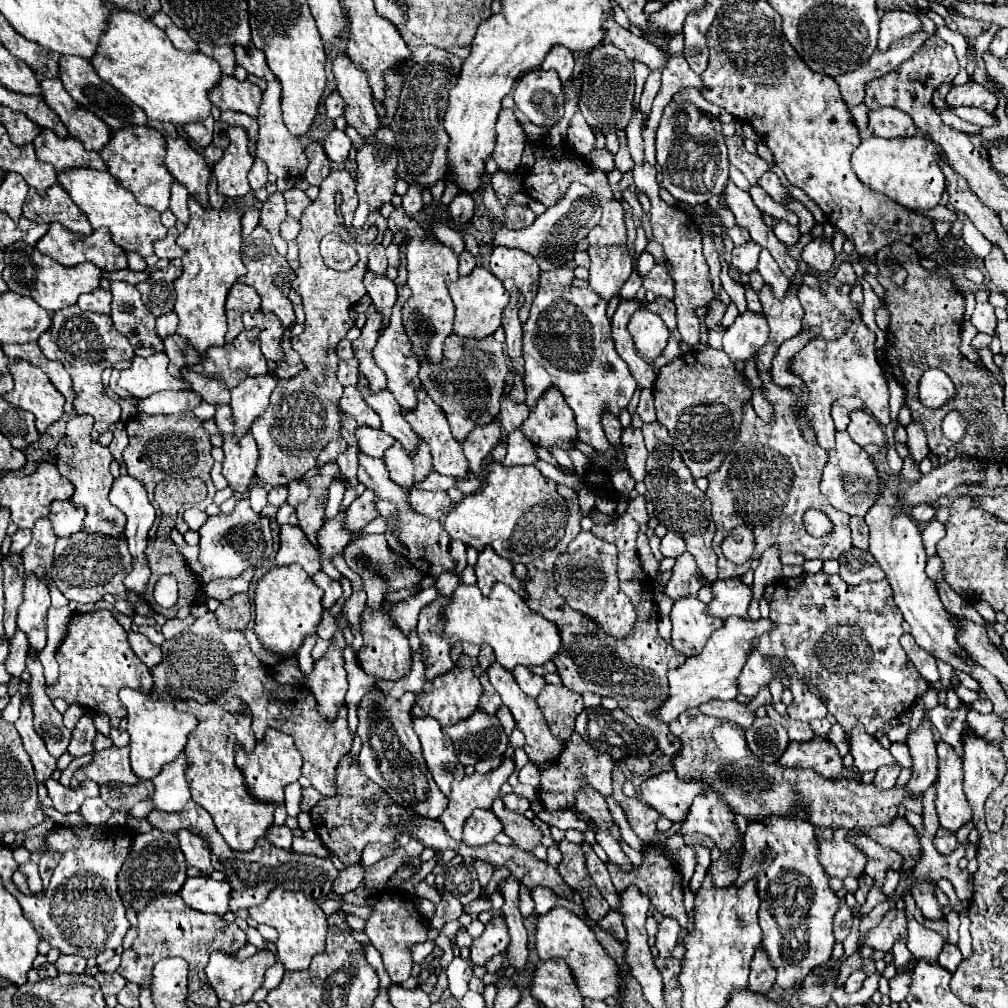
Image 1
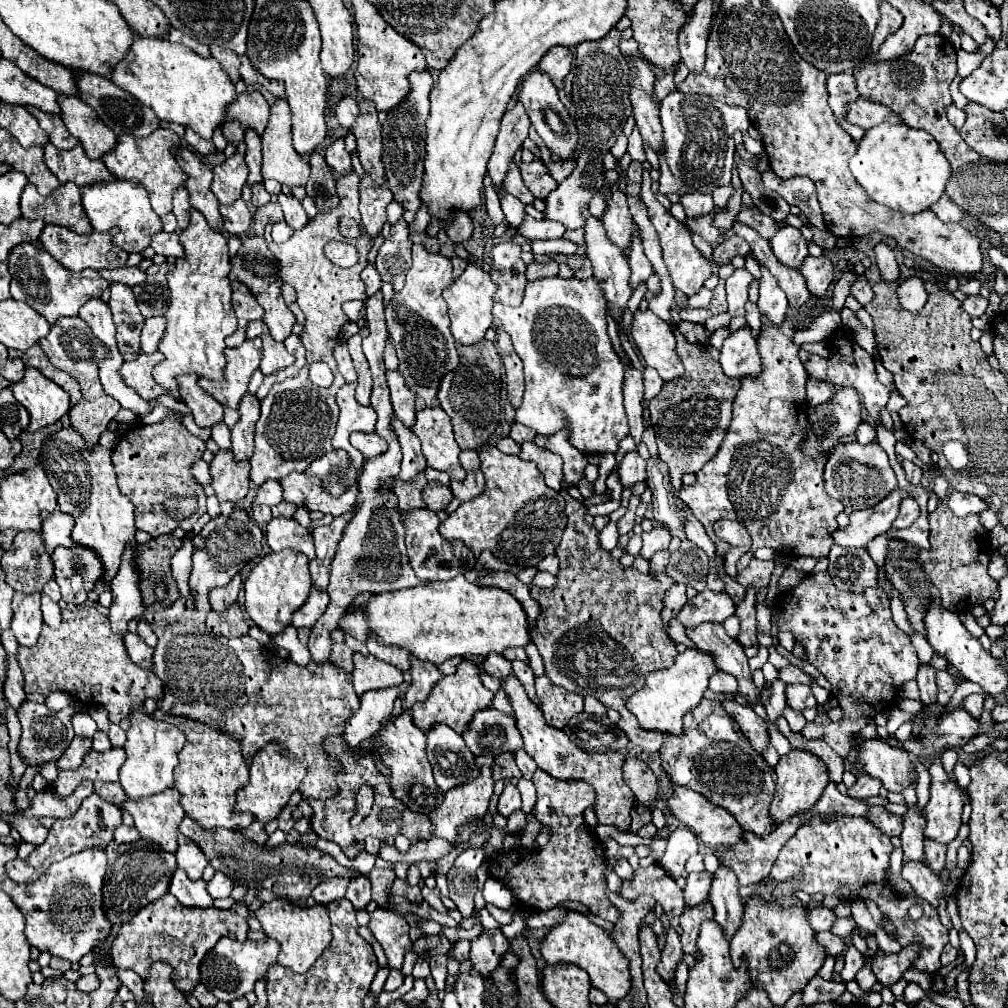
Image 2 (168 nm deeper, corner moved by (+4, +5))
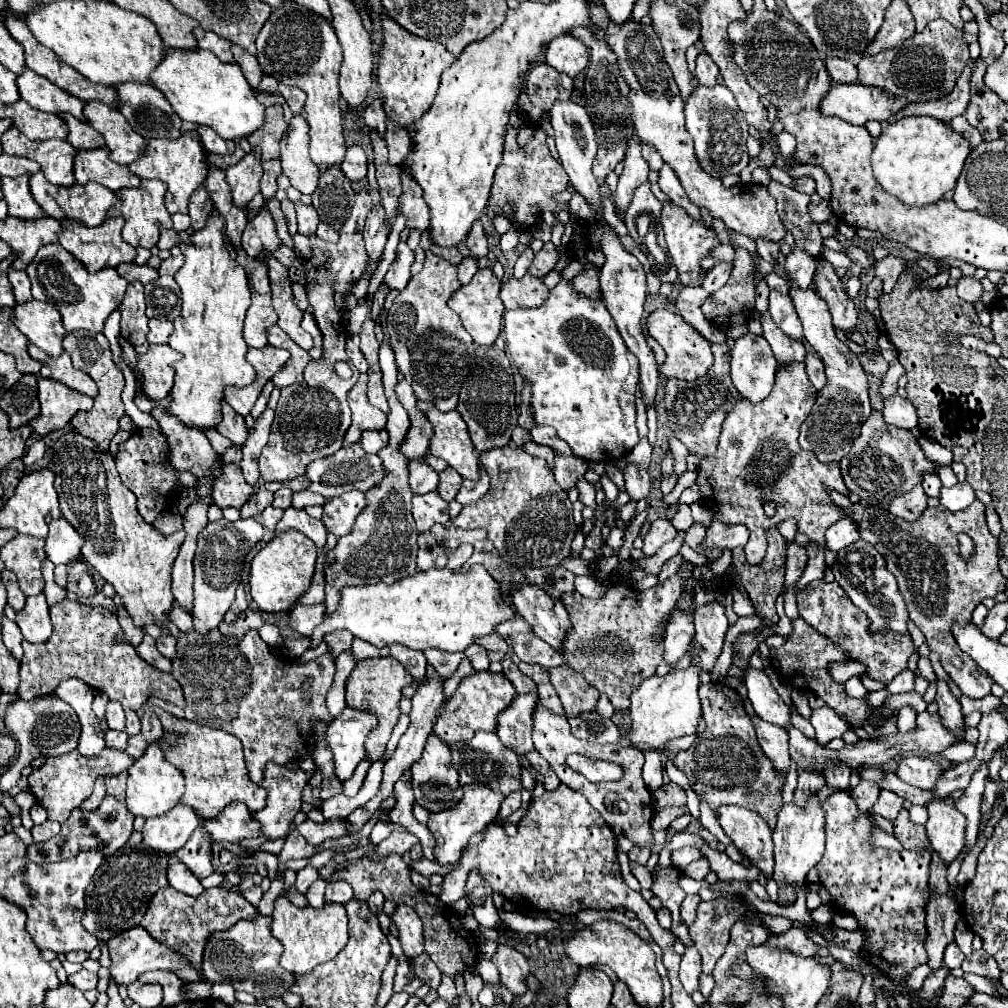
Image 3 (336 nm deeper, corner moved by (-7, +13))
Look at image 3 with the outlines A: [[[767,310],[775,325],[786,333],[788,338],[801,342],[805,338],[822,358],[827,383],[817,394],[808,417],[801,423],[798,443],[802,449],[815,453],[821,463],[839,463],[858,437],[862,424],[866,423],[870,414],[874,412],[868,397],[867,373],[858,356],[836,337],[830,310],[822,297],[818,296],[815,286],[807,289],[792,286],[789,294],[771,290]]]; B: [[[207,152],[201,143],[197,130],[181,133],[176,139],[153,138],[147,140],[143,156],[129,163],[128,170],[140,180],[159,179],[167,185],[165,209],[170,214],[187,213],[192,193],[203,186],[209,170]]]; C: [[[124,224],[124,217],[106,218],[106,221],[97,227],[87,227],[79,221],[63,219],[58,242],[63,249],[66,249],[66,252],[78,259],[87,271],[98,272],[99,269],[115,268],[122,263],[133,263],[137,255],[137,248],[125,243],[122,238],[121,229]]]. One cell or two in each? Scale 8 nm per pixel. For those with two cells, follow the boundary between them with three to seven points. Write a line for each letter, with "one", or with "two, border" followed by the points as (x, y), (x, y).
A: two, border (789, 294), (798, 319), (801, 322), (802, 334), (805, 337)
B: one
C: one

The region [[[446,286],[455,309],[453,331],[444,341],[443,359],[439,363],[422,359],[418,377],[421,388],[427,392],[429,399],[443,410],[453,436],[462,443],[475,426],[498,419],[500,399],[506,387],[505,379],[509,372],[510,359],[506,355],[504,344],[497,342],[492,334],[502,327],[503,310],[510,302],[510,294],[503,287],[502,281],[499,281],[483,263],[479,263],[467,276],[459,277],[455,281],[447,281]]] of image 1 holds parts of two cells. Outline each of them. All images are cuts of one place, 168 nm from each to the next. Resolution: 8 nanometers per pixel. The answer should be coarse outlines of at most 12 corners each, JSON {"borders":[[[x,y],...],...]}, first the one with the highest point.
{"borders":[[[487,265],[446,286],[452,332],[481,340],[502,327],[510,294]],[[451,332],[421,388],[459,443],[498,419],[509,364],[492,335]]]}

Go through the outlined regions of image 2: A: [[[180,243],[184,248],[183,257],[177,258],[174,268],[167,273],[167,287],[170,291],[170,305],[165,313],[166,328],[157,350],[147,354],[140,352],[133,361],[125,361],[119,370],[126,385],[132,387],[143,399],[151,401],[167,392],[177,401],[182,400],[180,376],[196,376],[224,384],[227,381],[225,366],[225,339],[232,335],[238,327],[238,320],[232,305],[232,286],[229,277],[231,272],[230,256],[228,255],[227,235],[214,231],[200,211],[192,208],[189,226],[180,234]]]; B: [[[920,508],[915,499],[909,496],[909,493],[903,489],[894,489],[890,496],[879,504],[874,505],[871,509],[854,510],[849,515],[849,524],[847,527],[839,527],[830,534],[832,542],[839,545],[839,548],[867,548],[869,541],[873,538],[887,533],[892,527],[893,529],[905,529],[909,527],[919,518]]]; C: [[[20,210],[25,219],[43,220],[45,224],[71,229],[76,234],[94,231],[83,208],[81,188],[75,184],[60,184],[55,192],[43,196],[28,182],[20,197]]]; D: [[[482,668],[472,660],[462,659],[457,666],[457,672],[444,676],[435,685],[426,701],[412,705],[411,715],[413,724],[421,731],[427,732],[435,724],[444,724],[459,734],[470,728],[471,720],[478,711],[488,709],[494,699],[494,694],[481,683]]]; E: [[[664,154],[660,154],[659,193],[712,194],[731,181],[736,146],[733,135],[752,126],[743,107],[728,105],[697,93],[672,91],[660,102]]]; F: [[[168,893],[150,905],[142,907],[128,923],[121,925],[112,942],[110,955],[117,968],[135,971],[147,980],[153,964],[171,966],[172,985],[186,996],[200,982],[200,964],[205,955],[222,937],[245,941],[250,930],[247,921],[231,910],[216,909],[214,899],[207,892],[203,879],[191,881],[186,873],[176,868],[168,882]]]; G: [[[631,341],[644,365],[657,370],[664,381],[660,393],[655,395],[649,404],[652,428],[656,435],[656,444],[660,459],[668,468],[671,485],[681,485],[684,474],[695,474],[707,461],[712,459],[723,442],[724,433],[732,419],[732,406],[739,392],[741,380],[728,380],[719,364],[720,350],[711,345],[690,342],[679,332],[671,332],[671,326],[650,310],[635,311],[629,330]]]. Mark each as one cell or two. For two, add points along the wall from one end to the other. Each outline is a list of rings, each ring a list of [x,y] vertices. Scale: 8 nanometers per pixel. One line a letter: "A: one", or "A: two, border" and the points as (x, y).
A: two, border (158, 350), (163, 357), (152, 369), (151, 378), (164, 391)
B: two, border (908, 496), (905, 496), (900, 501), (896, 517), (891, 523), (892, 526)
C: one
D: one
E: one
F: two, border (168, 892), (186, 906), (212, 906)
G: two, border (673, 332), (676, 340), (675, 349), (681, 358), (685, 371), (677, 379), (664, 382)

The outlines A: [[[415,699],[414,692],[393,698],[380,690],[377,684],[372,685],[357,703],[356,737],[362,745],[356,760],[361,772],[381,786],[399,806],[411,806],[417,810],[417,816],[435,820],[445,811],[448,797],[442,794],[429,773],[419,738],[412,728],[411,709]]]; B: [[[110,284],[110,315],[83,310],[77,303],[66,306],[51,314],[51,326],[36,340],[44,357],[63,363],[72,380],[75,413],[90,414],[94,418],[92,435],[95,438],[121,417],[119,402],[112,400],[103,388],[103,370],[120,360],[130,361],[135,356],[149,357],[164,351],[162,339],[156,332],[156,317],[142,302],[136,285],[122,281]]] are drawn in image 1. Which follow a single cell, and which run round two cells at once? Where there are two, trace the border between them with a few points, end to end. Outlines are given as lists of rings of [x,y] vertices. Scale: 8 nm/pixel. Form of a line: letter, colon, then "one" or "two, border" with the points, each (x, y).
A: one
B: two, border (110, 315), (114, 327), (130, 343), (136, 355)

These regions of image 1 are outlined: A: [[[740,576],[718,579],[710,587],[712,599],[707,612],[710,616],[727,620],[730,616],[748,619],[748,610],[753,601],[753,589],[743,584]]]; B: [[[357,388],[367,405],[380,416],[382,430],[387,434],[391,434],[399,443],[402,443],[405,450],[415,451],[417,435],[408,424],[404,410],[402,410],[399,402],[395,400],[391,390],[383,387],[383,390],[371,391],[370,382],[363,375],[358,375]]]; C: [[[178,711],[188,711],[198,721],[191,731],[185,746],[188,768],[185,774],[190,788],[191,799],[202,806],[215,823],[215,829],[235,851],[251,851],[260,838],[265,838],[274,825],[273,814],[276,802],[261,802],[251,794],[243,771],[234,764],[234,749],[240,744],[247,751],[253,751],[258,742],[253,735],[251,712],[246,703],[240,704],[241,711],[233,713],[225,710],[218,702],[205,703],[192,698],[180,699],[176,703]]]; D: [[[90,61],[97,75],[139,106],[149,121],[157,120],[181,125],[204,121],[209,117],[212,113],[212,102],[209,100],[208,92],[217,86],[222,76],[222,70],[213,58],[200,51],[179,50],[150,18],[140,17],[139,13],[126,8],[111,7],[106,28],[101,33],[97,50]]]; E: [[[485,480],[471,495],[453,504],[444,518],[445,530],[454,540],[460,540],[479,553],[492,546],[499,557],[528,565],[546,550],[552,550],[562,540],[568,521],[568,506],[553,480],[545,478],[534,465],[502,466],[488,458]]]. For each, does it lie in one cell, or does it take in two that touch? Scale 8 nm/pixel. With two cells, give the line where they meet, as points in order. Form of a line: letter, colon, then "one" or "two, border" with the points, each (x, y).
A: one
B: one
C: one
D: one
E: one

